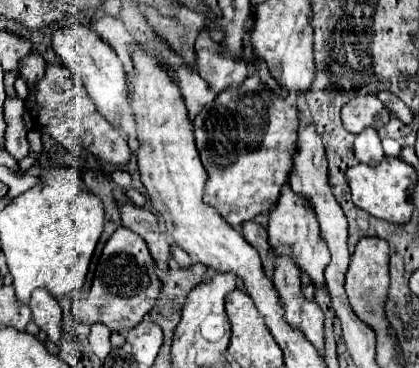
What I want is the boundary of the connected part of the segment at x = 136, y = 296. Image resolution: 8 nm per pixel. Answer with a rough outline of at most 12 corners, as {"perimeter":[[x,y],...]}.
{"perimeter":[[120,226],[104,246],[82,324],[128,332],[160,290],[152,256]]}

